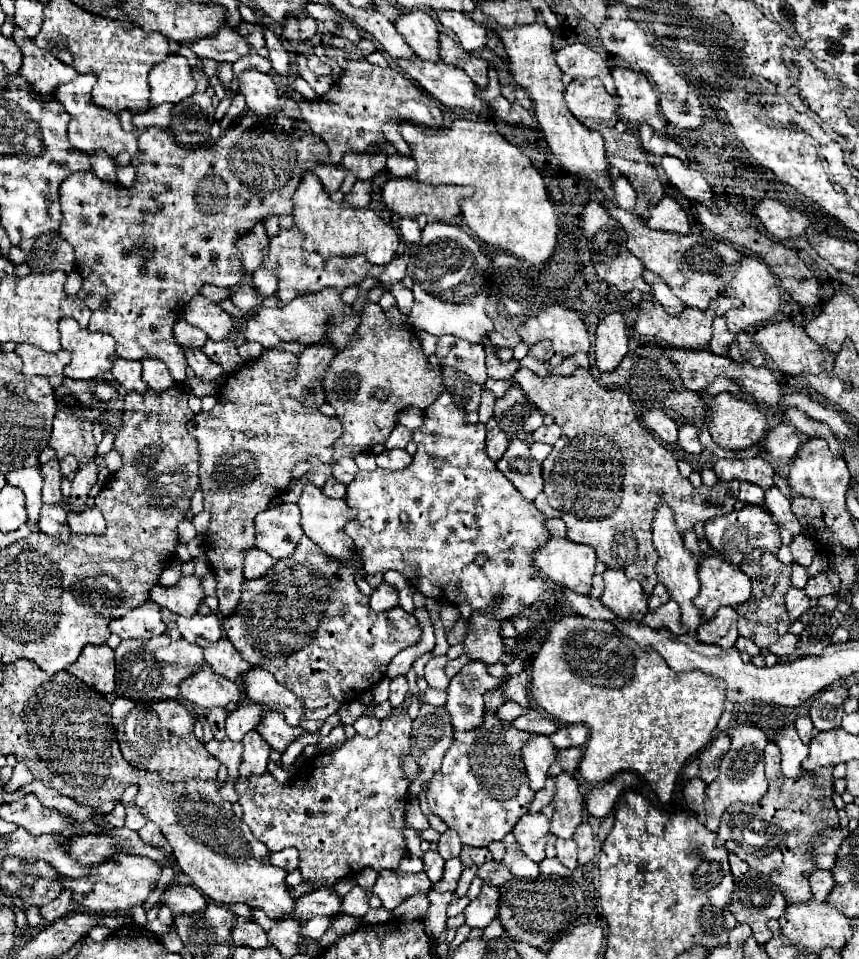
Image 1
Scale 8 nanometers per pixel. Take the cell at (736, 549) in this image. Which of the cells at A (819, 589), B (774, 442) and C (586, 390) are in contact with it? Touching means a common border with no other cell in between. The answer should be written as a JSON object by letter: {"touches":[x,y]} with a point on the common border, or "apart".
{"A":"apart","B":"apart","C":{"touches":[719,515]}}

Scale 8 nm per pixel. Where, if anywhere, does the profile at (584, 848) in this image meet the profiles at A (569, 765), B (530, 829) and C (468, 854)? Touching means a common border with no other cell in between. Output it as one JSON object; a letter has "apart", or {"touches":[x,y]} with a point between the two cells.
{"A":"apart","B":"apart","C":"apart"}

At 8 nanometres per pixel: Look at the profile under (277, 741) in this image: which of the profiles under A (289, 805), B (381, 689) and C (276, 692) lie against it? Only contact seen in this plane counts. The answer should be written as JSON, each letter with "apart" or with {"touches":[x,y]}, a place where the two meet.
{"A":"apart","B":"apart","C":{"touches":[284,717]}}

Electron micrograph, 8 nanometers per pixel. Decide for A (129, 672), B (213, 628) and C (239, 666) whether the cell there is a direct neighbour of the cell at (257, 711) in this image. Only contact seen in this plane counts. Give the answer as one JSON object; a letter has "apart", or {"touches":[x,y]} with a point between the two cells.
{"A":"apart","B":"apart","C":"apart"}

